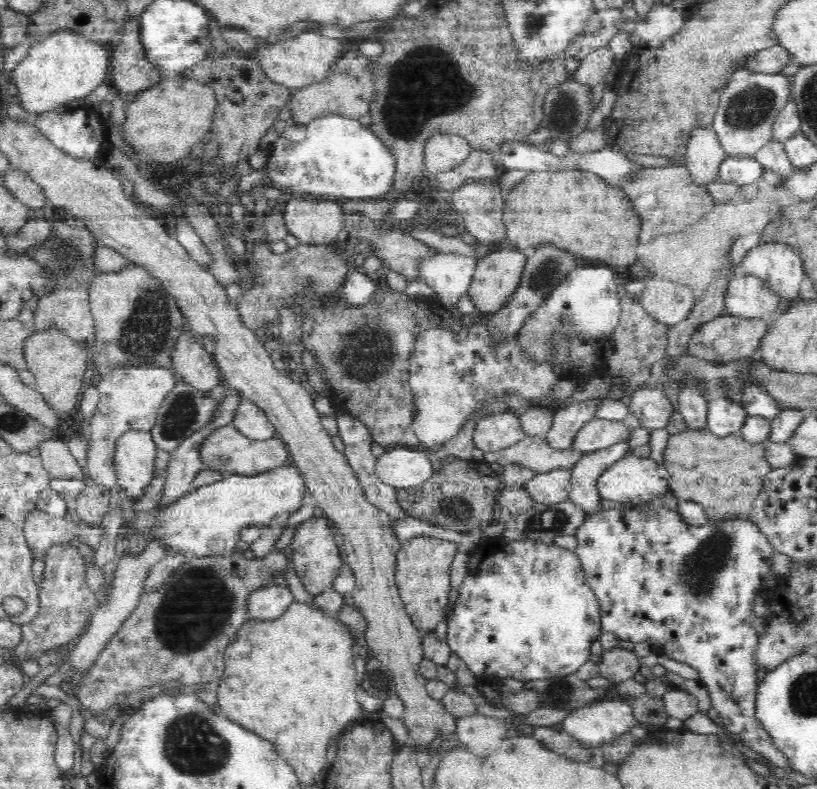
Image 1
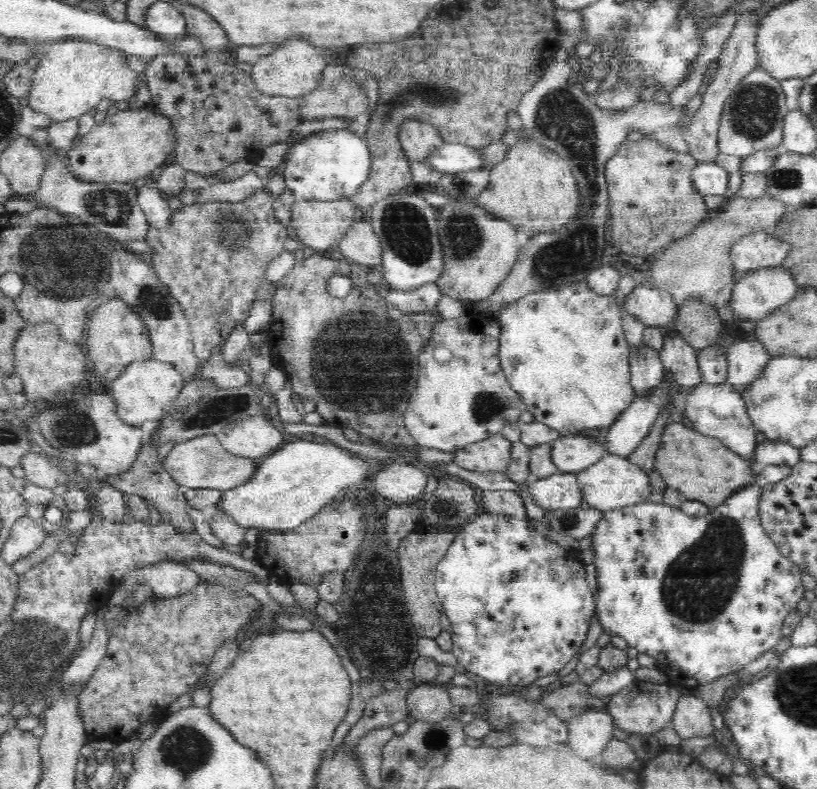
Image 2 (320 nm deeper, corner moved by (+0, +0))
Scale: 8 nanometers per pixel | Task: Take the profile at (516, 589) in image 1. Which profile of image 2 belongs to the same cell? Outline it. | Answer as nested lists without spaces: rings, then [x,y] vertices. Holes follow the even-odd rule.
[[[482,513],[474,517],[469,523],[461,526],[455,534],[452,544],[447,548],[446,554],[439,560],[435,568],[435,591],[438,600],[442,603],[444,614],[448,617],[452,630],[452,654],[461,666],[469,672],[482,677],[496,685],[511,685],[526,687],[542,677],[558,674],[570,662],[587,638],[587,634],[596,615],[595,596],[591,593],[586,582],[584,564],[580,563],[575,550],[565,550],[557,543],[550,541],[544,534],[536,531],[528,518],[519,519],[513,516],[504,516],[494,513]]]

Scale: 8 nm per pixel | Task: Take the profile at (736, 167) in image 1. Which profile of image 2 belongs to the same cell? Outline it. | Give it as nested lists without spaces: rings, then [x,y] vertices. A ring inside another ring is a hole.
[[[716,162],[698,163],[692,172],[692,182],[693,187],[700,195],[704,196],[704,198],[709,195],[723,196],[728,190],[728,169],[726,166],[720,168],[720,166],[717,166]]]

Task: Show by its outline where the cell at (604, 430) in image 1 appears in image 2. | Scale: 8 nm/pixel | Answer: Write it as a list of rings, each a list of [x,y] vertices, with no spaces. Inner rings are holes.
[[[592,433],[561,436],[551,445],[551,459],[559,472],[584,470],[607,454],[602,443],[596,439],[596,434]]]

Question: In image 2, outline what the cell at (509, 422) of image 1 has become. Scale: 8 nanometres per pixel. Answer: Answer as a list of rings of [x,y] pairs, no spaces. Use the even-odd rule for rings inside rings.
[[[502,433],[496,434],[453,451],[453,463],[472,472],[507,472],[512,445]]]

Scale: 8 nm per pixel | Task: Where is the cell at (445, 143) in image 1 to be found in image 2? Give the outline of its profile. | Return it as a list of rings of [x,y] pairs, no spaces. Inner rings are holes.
[[[416,119],[405,120],[400,125],[398,141],[408,160],[418,163],[424,162],[434,148],[445,143],[434,126]]]

